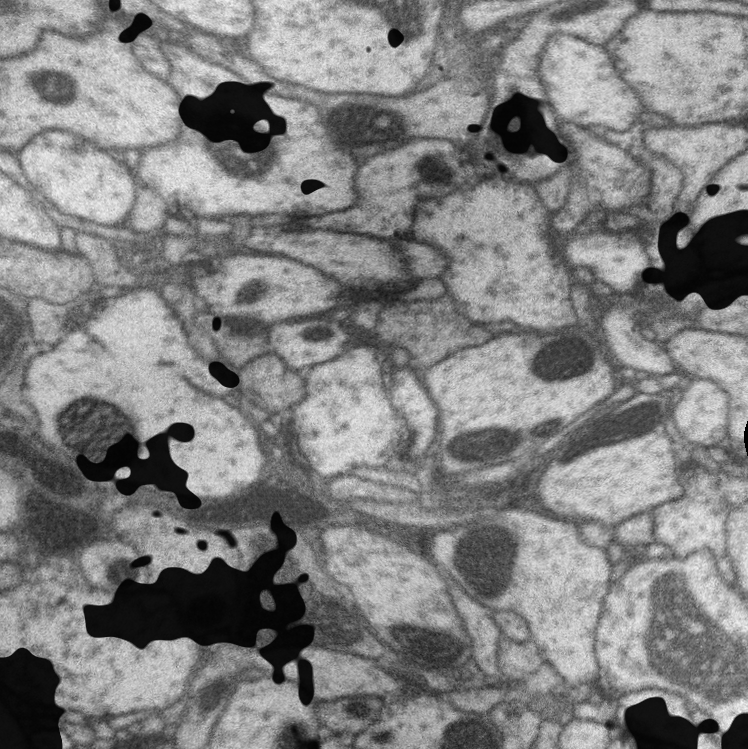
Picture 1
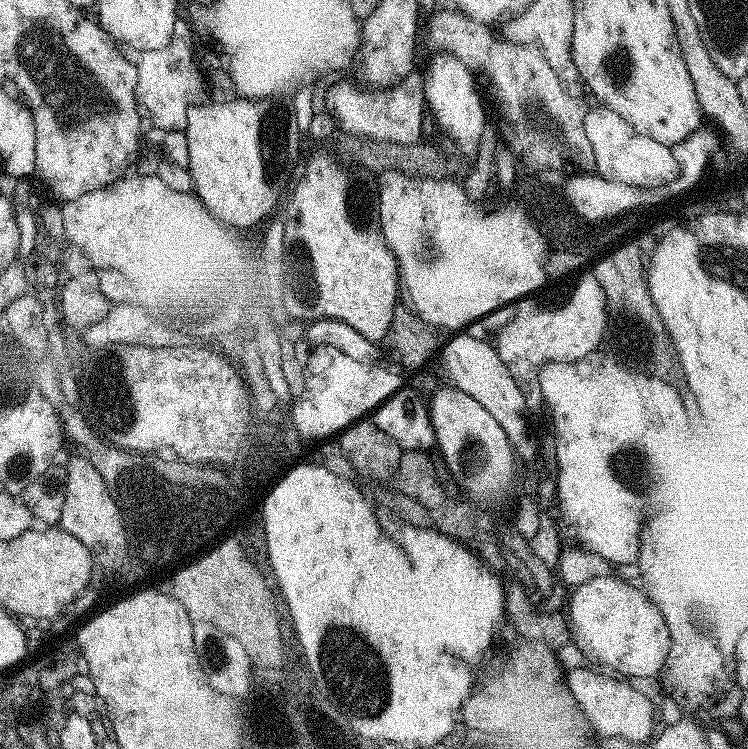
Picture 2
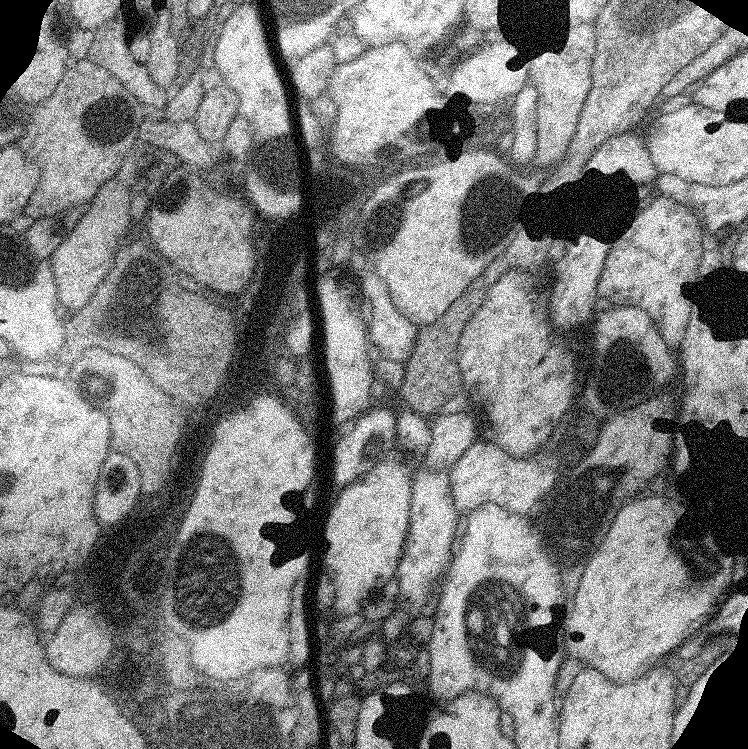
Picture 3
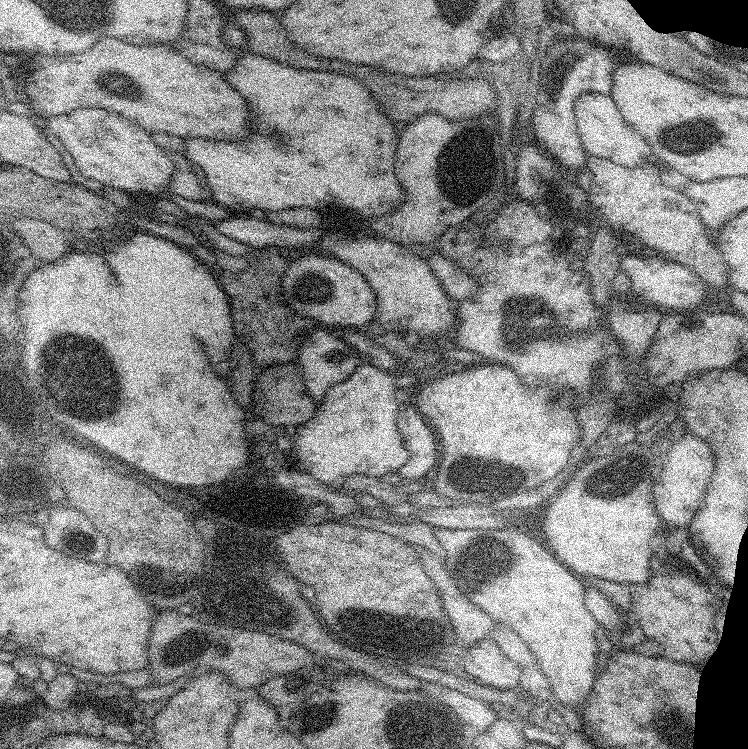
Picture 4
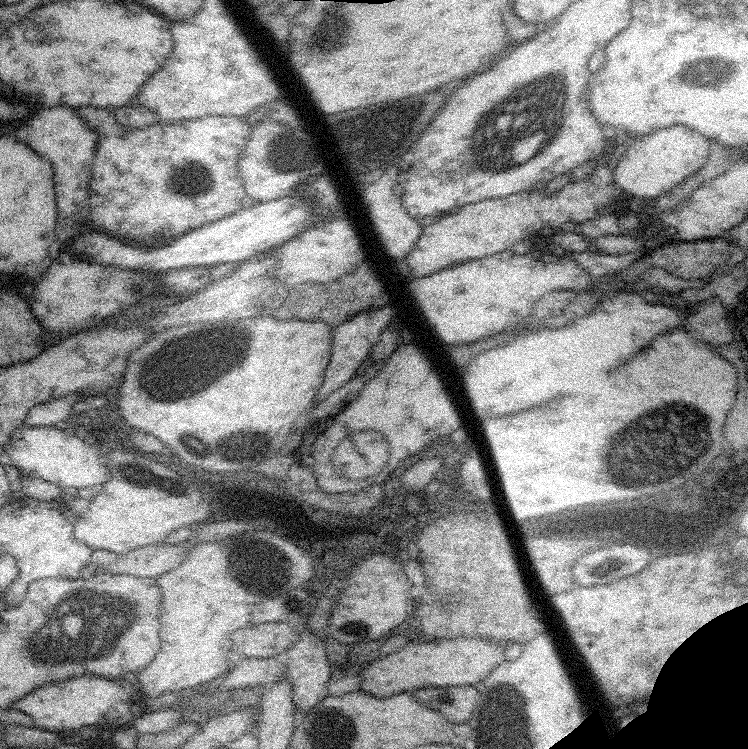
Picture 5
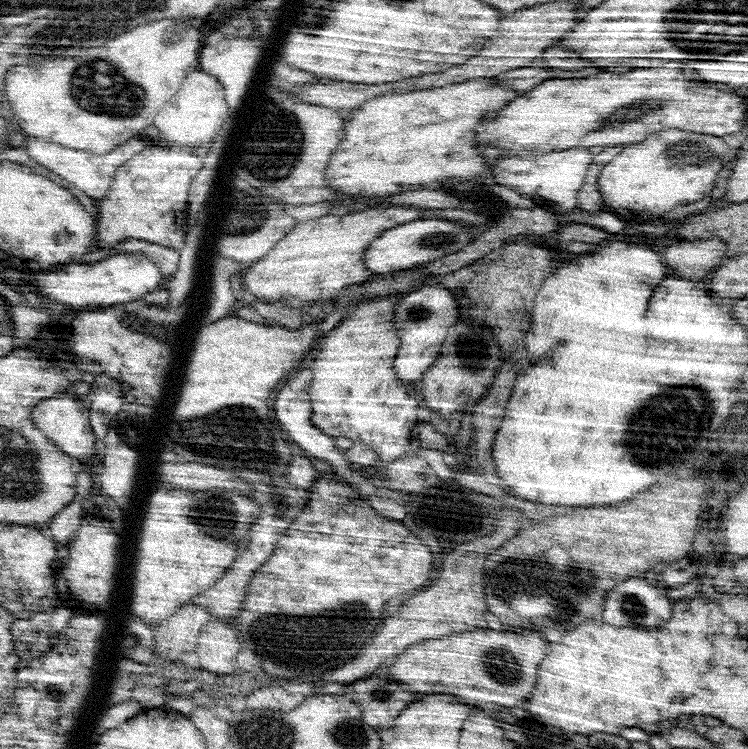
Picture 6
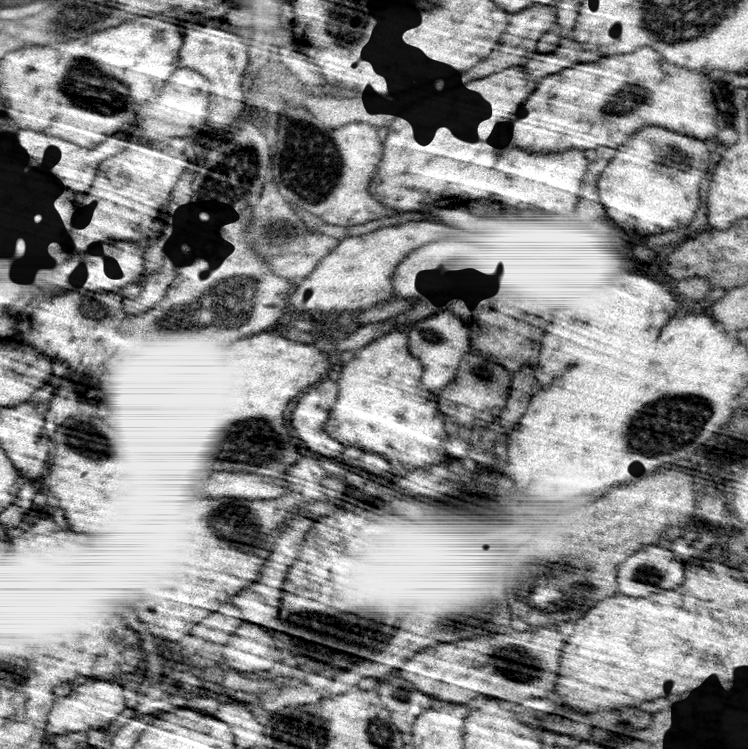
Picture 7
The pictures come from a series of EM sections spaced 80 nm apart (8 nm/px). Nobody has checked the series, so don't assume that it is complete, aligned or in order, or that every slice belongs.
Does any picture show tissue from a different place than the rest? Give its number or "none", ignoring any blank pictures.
none

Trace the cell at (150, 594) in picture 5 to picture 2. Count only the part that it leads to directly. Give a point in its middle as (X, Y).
(82, 89)

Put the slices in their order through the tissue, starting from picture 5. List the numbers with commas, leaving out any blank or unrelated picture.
5, 3, 1, 2, 4, 7, 6

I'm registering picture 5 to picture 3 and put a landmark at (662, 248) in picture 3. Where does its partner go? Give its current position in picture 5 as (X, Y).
(158, 177)

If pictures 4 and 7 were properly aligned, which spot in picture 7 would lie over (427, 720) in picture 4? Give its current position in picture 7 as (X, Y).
(300, 728)

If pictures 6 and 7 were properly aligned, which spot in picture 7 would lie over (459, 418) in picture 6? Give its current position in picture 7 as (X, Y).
(481, 429)

